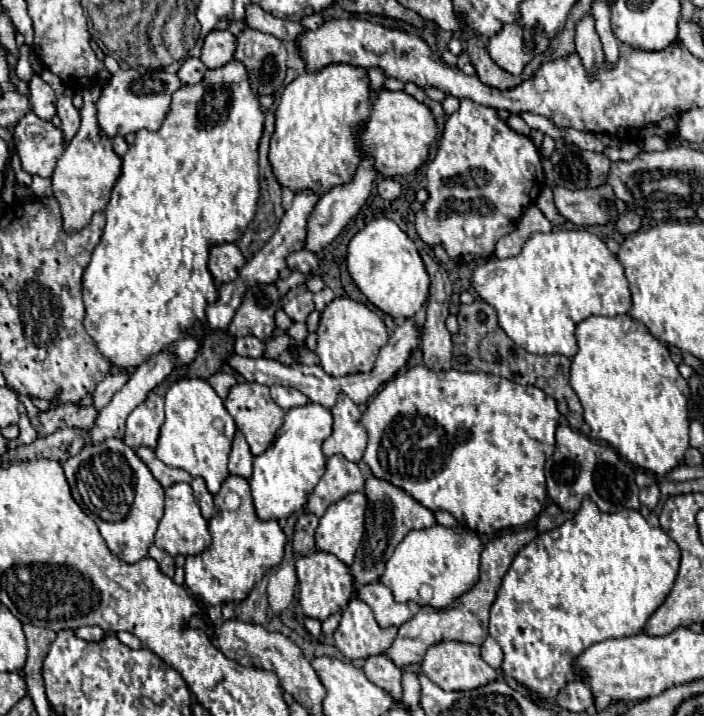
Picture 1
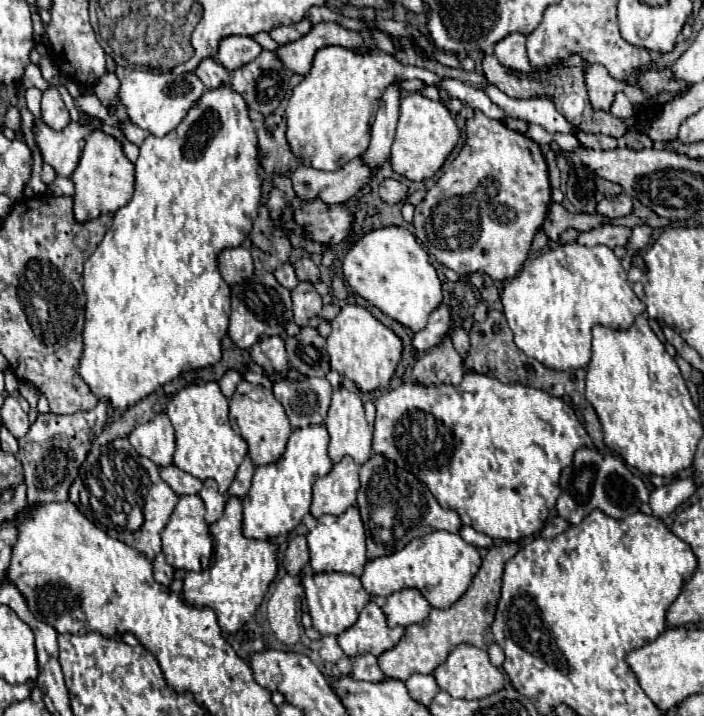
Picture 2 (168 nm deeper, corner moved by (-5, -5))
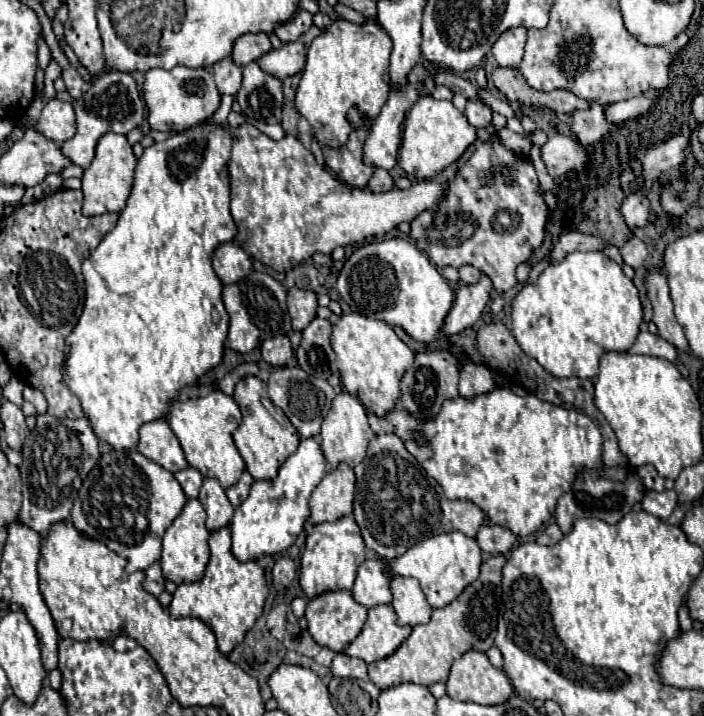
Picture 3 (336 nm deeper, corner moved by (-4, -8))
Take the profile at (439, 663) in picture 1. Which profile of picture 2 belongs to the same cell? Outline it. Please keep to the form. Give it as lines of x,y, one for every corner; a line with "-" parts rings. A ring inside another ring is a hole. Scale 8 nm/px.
468,644
456,646
448,654
448,658
442,664
438,664
438,668
434,670
434,678
436,678
438,686
442,690
446,690
452,698
464,698
464,700
476,700
476,698
490,696
490,694
502,690
502,686
504,686
504,674
502,674
502,670
498,670
496,666
490,664
488,652
480,650
476,646
468,646

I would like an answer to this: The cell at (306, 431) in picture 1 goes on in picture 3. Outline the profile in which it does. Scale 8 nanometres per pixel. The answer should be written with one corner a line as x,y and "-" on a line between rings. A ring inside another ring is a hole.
301,439
297,451
281,465
279,473
271,481
255,481
249,497
235,509
231,521
233,555
237,561
257,561
263,555
275,555
287,551
297,535
303,531
303,523
309,517
309,495
325,475
325,457
317,439

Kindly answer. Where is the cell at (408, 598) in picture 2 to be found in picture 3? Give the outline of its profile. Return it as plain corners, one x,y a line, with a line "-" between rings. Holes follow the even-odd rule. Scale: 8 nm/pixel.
391,577
389,579
391,583
391,593
393,593
393,609
399,617
399,625
421,625
421,623
427,623
431,613
433,613
433,607
427,603
421,587
419,587
419,581
413,579
413,577

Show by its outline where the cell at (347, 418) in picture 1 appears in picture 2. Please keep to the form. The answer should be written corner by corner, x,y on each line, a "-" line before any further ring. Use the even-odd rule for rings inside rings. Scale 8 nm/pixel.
338,388
332,396
332,404
328,408
328,416
324,422
328,434
330,434
330,446
328,446
328,456
332,462
340,462
344,456
352,456
356,464
366,464
372,456
372,428
364,418
364,408
362,400
358,394

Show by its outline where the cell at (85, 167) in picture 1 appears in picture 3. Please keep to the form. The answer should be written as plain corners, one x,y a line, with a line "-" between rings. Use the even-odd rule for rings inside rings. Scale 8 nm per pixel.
117,133
103,135
97,143
95,159
85,169
85,175
83,175
83,195
85,195
83,213
85,215
101,215
101,213
111,213
111,211
115,211
115,213
123,211
125,201
133,187
135,167
137,167
137,157
133,155
133,149
131,149
127,137
117,135

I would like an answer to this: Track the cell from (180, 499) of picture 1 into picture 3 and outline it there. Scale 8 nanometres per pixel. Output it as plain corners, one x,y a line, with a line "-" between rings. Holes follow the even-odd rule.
189,499
183,507
181,515
171,523
171,527
163,535
163,553
161,553
161,569
163,577
167,581
173,581
175,585
199,581
205,573
207,561
209,561
209,531
205,529
205,509
197,499

